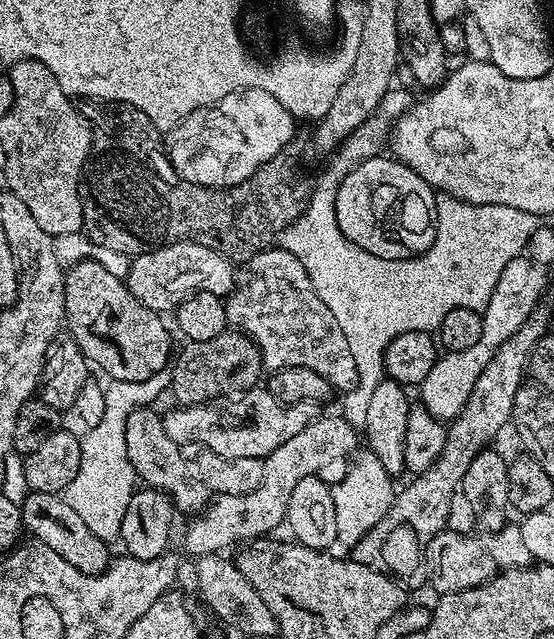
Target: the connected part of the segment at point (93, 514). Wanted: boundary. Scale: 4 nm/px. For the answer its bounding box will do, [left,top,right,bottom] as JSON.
[63,375,170,543]

